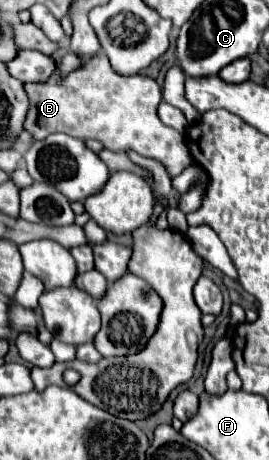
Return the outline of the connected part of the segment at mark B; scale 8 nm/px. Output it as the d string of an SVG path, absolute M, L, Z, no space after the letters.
M103 51L95 53L93 57L89 57L79 69L61 75L61 67L55 69L55 73L43 81L43 83L27 83L25 85L25 93L29 97L29 111L27 117L23 121L23 129L31 135L33 141L41 141L51 133L67 133L73 135L81 141L87 139L97 139L101 141L107 149L111 151L127 151L133 149L135 153L147 157L147 159L155 159L159 161L167 173L171 177L175 177L190 166L193 162L187 147L185 135L163 125L157 117L157 105L161 101L161 87L155 83L155 79L145 77L145 75L119 75L111 69L111 63L107 61L107 55Z

